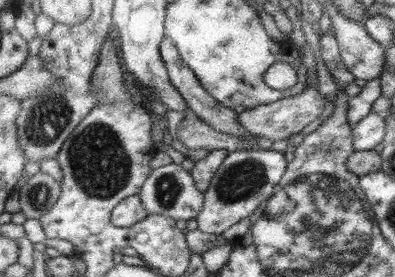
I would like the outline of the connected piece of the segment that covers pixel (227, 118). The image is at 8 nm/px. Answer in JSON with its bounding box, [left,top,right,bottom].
[159,37,258,150]

